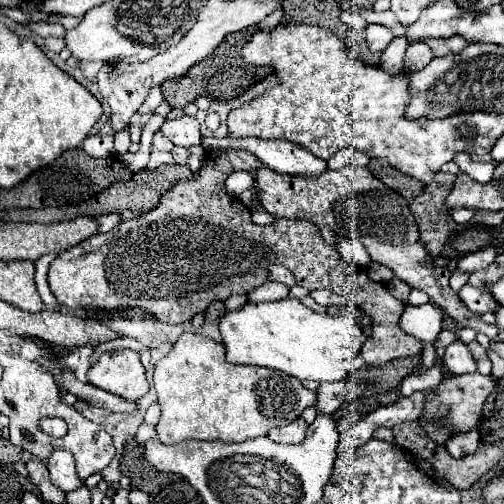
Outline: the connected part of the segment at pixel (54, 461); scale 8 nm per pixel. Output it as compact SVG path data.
M62 448L52 450L48 458L48 472L50 472L50 482L64 492L72 492L84 486L84 482L80 480L74 468L74 456L68 450L62 450Z

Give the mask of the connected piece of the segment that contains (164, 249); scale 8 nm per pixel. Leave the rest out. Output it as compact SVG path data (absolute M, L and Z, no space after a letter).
M212 150L210 156L218 160L208 158L196 180L178 182L168 194L164 194L160 206L150 210L144 218L126 220L124 224L120 224L120 228L94 234L84 242L76 244L74 248L58 254L48 270L48 284L56 300L70 310L142 308L166 324L180 324L192 320L196 314L204 314L214 300L226 302L232 294L248 294L254 288L262 286L268 280L268 266L278 262L284 264L296 276L298 286L304 286L308 290L328 288L352 300L372 318L372 336L362 346L362 356L370 366L382 366L394 358L422 354L424 344L402 332L398 324L406 304L396 300L388 292L386 284L372 282L366 270L344 262L334 250L334 246L324 242L320 230L312 222L280 218L274 224L258 226L252 222L248 206L244 206L238 198L226 192L224 180L234 170L258 170L262 166L256 156L252 156L248 150Z

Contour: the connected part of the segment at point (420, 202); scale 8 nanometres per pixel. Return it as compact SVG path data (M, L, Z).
M438 172L434 180L426 184L424 192L408 202L420 228L420 236L432 256L440 256L440 250L450 236L450 230L458 230L458 224L452 220L446 206L446 196L452 186L454 174Z

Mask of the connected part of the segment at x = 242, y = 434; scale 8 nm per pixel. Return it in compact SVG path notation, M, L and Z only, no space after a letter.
M186 332L178 338L172 350L154 366L154 386L162 416L158 422L158 440L164 444L180 444L184 440L222 440L244 442L250 438L266 436L268 428L296 420L304 408L316 402L316 392L306 390L300 380L260 366L238 366L226 360L226 346L202 334Z

